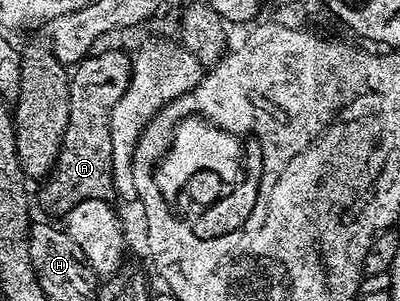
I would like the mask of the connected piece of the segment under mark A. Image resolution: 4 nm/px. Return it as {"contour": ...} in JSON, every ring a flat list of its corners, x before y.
{"contour":[[98,51,88,54,70,76,69,125,55,168,42,184,43,199,55,211,64,210,63,195,110,200,116,194,111,164,110,115,130,83,133,59,123,51]]}

